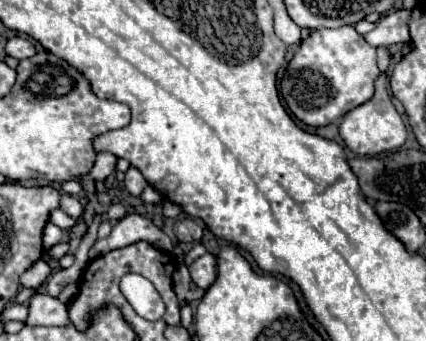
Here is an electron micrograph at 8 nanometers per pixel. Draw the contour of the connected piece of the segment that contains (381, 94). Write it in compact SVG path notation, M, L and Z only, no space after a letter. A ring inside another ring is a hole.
M381 74L375 82L375 96L353 108L349 114L345 114L341 126L339 126L339 134L343 138L343 142L347 144L347 148L351 152L355 152L357 156L375 156L381 152L391 152L397 150L399 146L403 146L405 138L407 138L407 130L403 124L403 118L397 114L391 96L387 92L387 74Z

